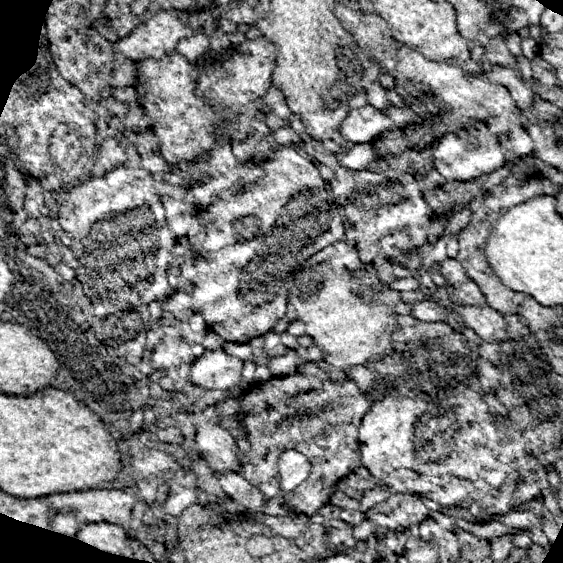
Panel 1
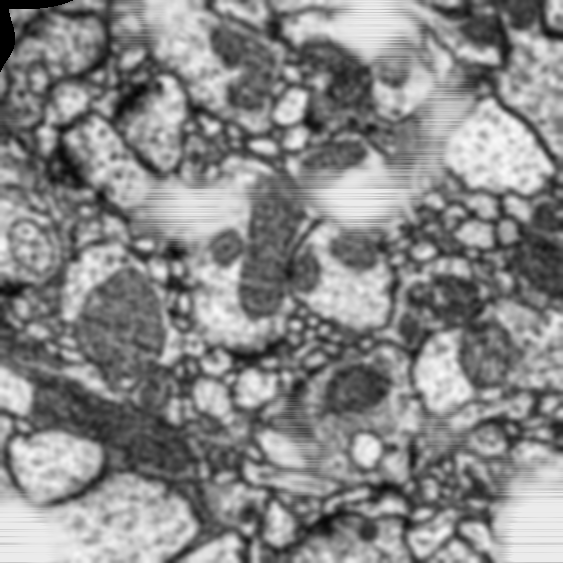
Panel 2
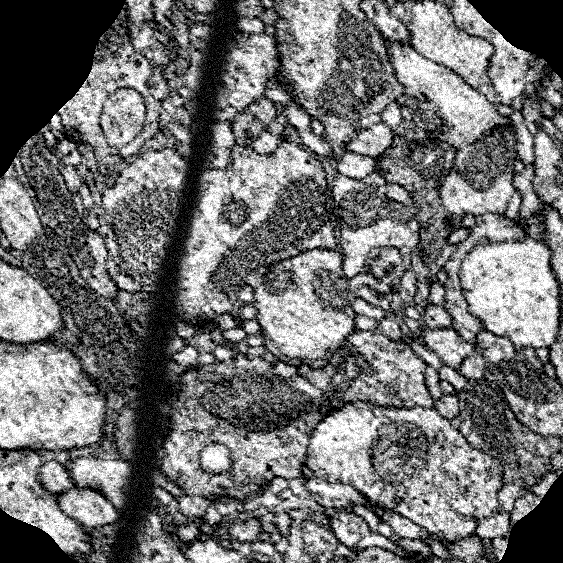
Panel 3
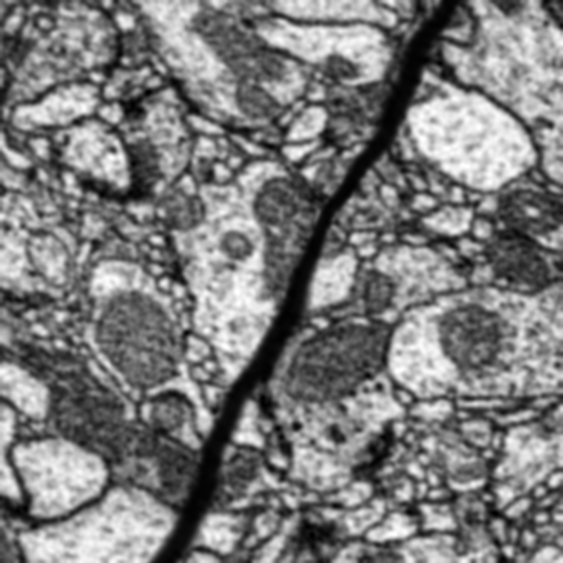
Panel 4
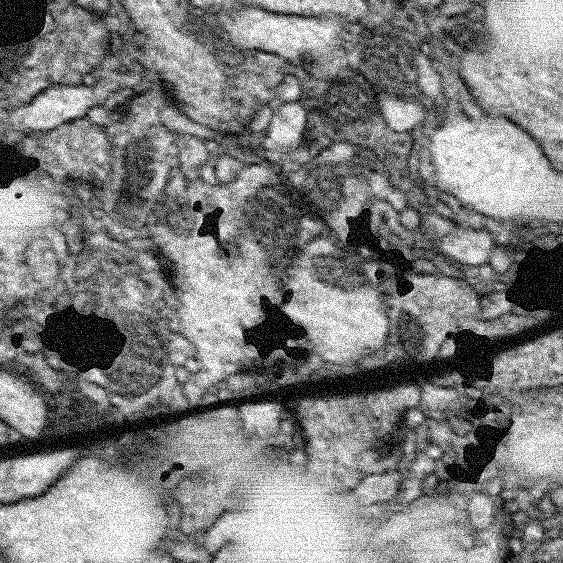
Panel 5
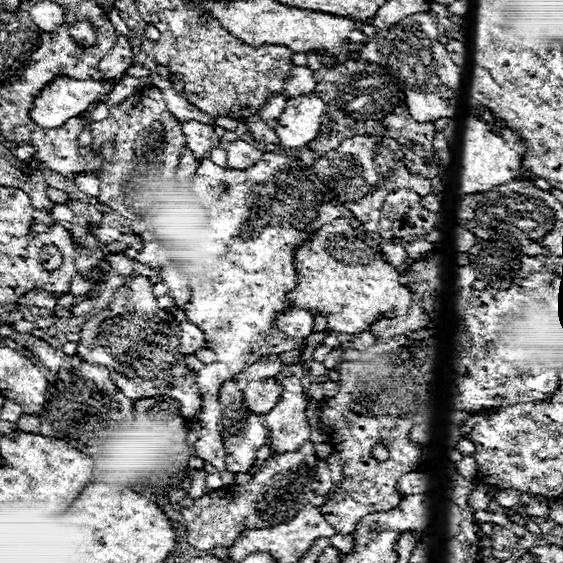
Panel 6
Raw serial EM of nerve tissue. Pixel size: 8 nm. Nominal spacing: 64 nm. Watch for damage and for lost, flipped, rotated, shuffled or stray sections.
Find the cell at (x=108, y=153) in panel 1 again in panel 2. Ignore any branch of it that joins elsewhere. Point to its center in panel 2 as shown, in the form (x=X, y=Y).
(x=81, y=239)

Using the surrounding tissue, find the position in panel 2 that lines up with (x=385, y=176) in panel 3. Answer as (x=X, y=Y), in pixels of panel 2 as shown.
(x=321, y=129)

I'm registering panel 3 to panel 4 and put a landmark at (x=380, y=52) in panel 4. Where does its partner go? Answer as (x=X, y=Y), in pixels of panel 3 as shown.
(x=462, y=114)

